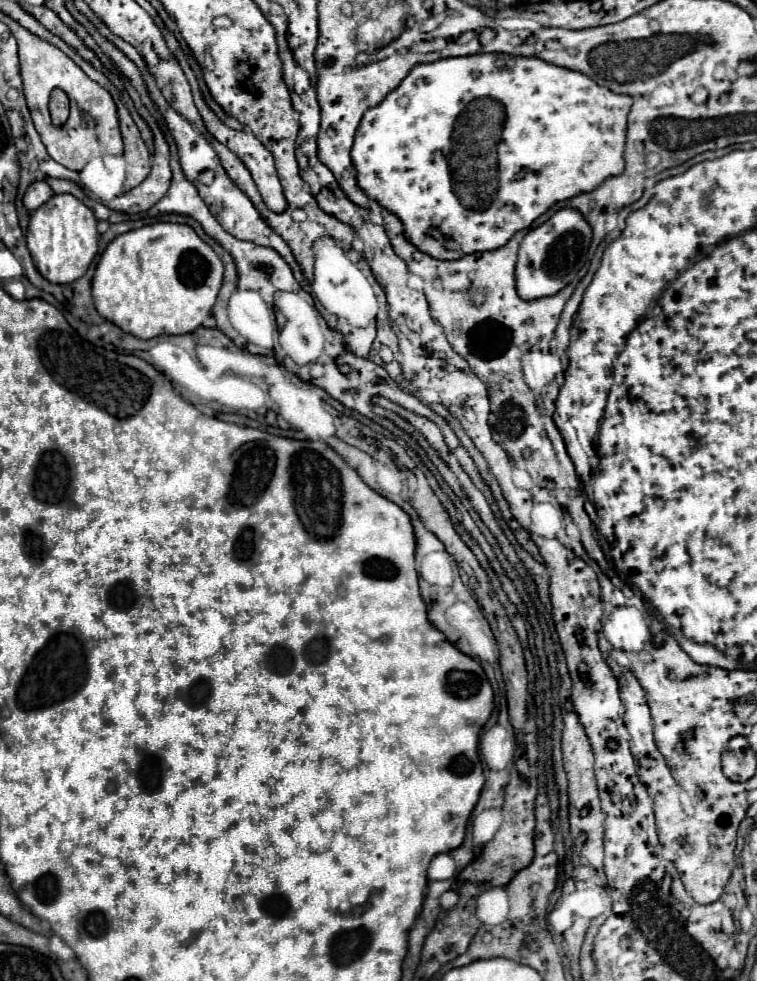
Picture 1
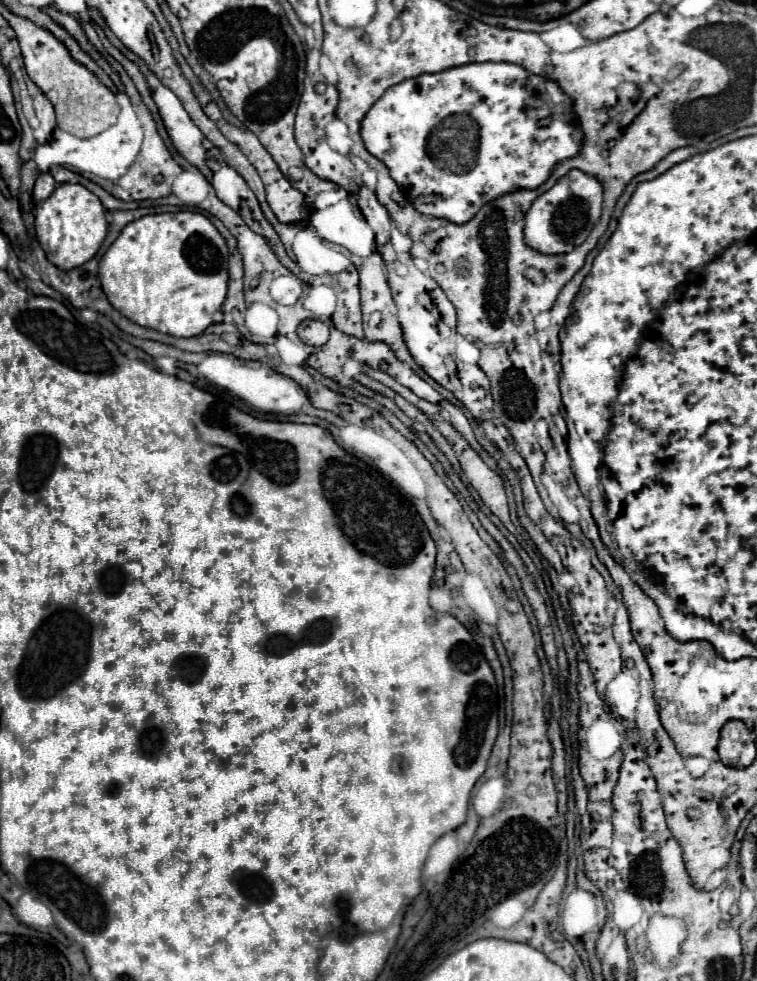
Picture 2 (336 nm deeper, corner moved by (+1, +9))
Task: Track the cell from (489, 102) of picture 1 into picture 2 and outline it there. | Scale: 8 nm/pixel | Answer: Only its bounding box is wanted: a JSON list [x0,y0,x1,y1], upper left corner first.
[360,62,582,224]

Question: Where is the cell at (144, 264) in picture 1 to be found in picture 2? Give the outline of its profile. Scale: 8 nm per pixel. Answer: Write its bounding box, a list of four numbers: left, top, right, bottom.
[98,212,228,336]

